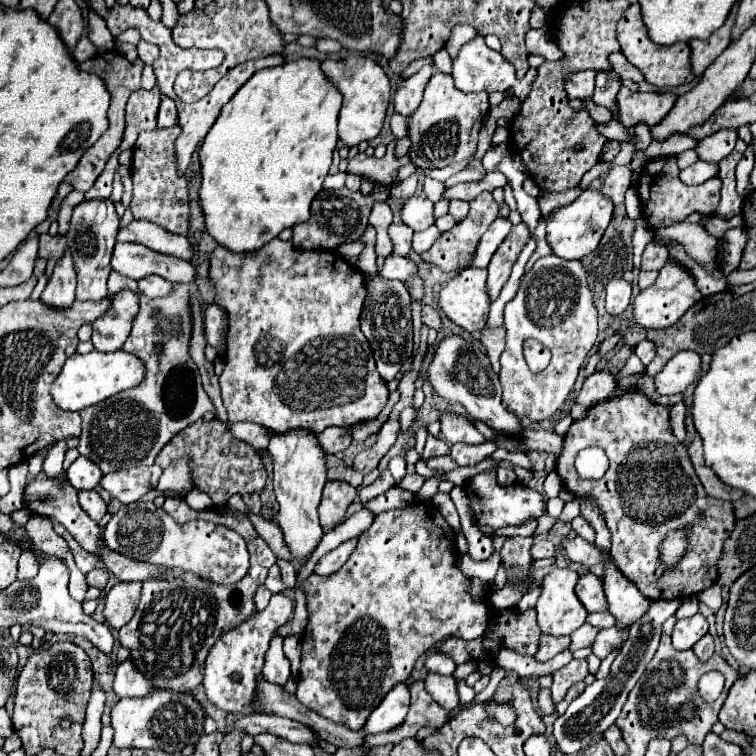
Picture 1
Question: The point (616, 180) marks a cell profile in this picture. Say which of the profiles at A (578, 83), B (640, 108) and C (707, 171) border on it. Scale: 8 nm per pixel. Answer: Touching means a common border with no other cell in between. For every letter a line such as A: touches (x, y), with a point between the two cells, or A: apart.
A: apart
B: apart
C: apart

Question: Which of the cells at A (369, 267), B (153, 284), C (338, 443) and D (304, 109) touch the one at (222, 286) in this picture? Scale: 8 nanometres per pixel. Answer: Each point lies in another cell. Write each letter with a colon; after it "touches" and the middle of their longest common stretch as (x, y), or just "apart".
A: touches (360, 270)
B: apart
C: touches (334, 425)
D: touches (245, 252)

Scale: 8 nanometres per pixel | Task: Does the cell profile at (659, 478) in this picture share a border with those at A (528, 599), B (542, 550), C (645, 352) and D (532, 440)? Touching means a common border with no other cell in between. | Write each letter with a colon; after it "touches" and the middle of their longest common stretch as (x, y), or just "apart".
A: apart
B: apart
C: apart
D: touches (561, 447)

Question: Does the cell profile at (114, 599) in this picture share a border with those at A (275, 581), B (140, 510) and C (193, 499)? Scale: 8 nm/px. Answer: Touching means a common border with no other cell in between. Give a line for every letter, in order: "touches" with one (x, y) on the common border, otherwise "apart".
A: apart
B: apart
C: apart

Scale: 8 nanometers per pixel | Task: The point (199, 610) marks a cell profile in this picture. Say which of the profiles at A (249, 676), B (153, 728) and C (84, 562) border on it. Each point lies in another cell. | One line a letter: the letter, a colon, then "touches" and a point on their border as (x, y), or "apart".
A: touches (216, 641)
B: touches (173, 690)
C: apart

